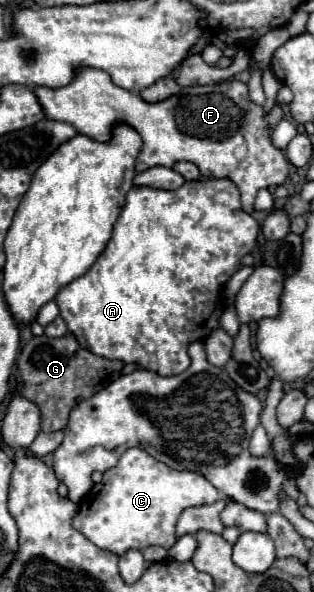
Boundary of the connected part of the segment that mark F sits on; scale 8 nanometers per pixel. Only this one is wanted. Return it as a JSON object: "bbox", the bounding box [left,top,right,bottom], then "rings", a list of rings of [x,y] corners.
{"bbox":[35,69,289,213],"rings":[[[79,69],[77,77],[61,89],[35,87],[39,103],[49,119],[71,123],[79,133],[107,143],[111,141],[111,129],[117,123],[133,127],[141,139],[141,155],[137,157],[137,171],[163,165],[173,167],[177,161],[191,161],[199,167],[199,173],[207,179],[229,177],[241,191],[243,211],[253,213],[253,201],[259,189],[283,185],[289,175],[289,161],[281,149],[271,143],[271,127],[283,117],[283,109],[277,105],[271,113],[249,101],[245,87],[239,81],[223,85],[195,85],[183,87],[179,95],[159,103],[145,103],[133,91],[115,87],[111,77],[99,69]]]}

